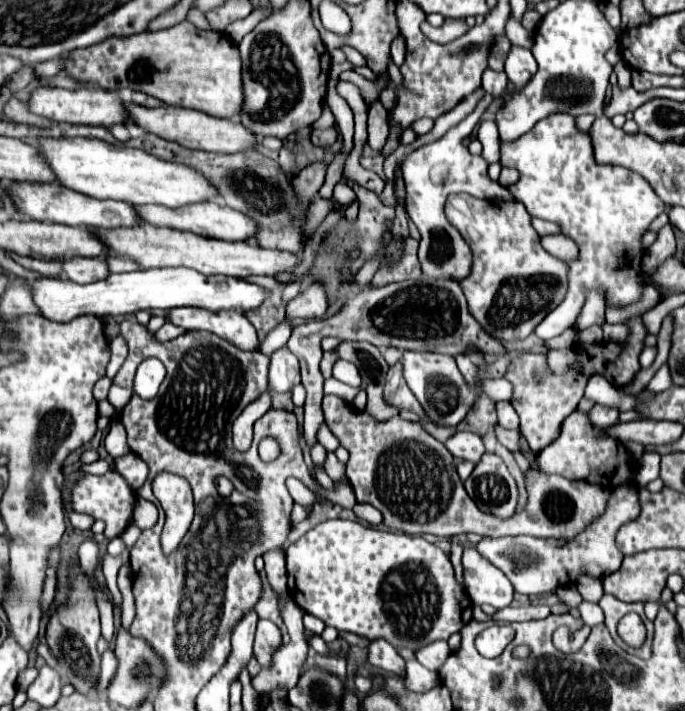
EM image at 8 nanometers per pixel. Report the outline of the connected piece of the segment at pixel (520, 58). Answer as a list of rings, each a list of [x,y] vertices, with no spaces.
[[[512,46],[510,54],[506,58],[506,74],[508,74],[508,80],[514,84],[512,94],[520,92],[526,86],[526,82],[532,80],[536,70],[538,70],[538,64],[536,64],[532,52]]]

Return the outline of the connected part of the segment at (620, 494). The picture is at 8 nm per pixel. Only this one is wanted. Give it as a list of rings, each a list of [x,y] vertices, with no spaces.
[[[618,486],[612,490],[606,512],[598,522],[592,522],[578,538],[572,540],[554,540],[554,538],[534,538],[534,536],[514,536],[514,538],[482,538],[476,550],[496,568],[500,568],[506,578],[512,582],[514,590],[526,596],[538,596],[552,592],[562,584],[574,584],[580,568],[594,578],[608,576],[616,572],[624,560],[624,554],[616,546],[616,532],[622,524],[638,518],[640,502],[636,486]]]

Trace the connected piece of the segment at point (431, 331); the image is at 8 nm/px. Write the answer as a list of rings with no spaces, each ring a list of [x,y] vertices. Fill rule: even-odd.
[[[406,280],[394,282],[382,288],[372,288],[356,294],[346,302],[346,306],[326,320],[310,320],[306,324],[294,326],[292,336],[286,348],[298,358],[302,384],[306,388],[306,402],[304,402],[304,440],[308,448],[318,444],[318,430],[324,424],[322,412],[322,384],[324,378],[320,374],[320,340],[324,336],[334,338],[348,338],[348,340],[364,340],[374,346],[394,346],[400,350],[414,350],[414,352],[438,352],[448,356],[466,354],[468,348],[474,348],[482,354],[504,356],[508,350],[474,322],[468,312],[466,298],[458,282],[446,280]]]

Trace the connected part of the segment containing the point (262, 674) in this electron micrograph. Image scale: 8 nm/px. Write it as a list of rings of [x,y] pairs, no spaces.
[[[282,604],[282,618],[290,632],[290,644],[282,646],[274,654],[270,666],[262,668],[252,678],[252,686],[258,694],[270,692],[274,690],[274,686],[286,686],[288,690],[296,686],[308,652],[308,642],[304,640],[302,616],[304,612],[296,604]]]

